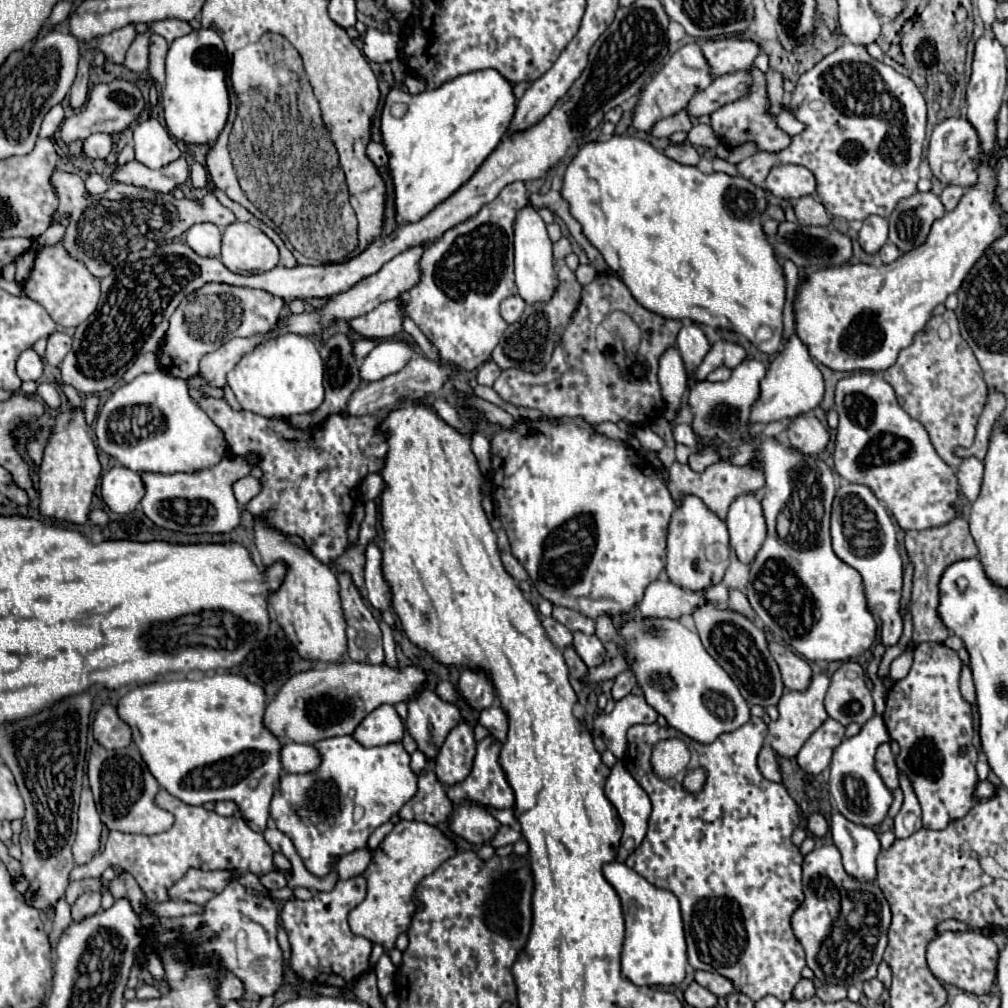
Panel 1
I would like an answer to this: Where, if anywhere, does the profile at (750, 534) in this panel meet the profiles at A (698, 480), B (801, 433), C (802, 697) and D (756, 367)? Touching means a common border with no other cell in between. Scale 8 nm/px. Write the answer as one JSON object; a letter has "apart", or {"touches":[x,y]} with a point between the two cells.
{"A":{"touches":[737,497]},"B":"apart","C":"apart","D":{"touches":[766,529]}}

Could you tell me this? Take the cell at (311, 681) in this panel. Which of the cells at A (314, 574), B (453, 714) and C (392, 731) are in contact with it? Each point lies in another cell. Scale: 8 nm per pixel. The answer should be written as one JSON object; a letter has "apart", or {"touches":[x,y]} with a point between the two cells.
{"A":{"touches":[332,662]},"B":{"touches":[415,693]},"C":{"touches":[369,713]}}

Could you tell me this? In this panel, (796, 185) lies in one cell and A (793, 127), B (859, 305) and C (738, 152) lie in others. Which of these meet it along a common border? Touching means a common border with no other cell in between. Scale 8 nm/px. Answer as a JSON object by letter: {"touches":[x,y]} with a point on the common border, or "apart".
{"A":"apart","B":"apart","C":"apart"}

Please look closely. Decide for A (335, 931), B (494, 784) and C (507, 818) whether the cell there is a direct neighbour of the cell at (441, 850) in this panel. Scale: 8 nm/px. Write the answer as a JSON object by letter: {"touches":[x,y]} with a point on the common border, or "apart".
{"A":{"touches":[353,908]},"B":"apart","C":"apart"}

